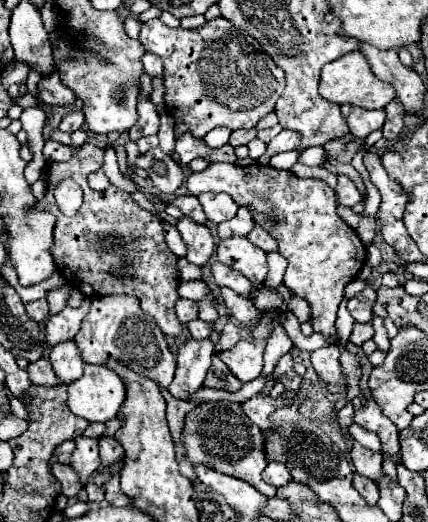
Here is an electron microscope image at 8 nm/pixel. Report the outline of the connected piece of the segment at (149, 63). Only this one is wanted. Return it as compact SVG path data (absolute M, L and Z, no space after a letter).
M146 54L144 58L142 58L142 62L144 62L144 70L146 70L146 74L150 76L150 78L162 78L164 76L164 64L160 62L160 58L156 58L154 54Z

